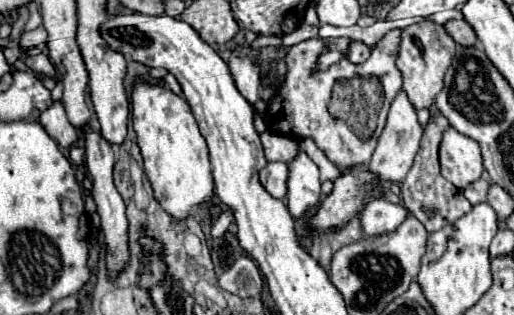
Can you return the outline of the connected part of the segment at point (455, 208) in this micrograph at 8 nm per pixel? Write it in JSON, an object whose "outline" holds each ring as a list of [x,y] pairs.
{"outline":[[[439,114],[435,116],[423,132],[421,138],[421,148],[415,156],[415,164],[411,166],[405,182],[401,182],[401,198],[405,208],[417,216],[423,226],[427,228],[427,232],[437,232],[441,228],[445,228],[447,224],[455,222],[457,218],[461,218],[463,214],[467,214],[471,210],[471,204],[467,202],[467,198],[461,194],[459,188],[455,188],[451,182],[447,182],[441,172],[439,172],[439,142],[441,142],[441,134],[449,128],[449,122],[445,122],[445,118]]]}

